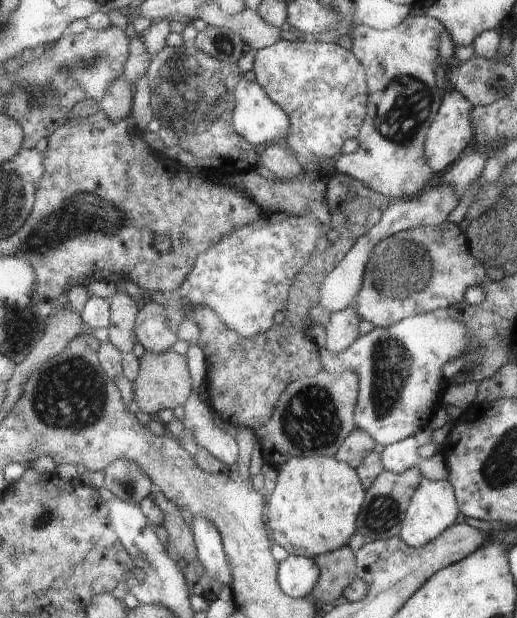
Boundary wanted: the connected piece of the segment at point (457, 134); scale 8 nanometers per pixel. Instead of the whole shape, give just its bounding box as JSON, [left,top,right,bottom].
[426,87,474,173]

